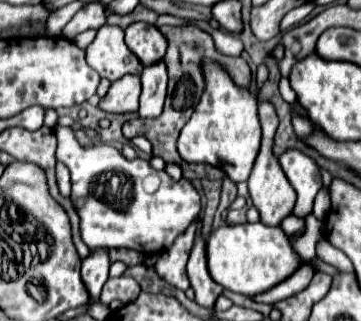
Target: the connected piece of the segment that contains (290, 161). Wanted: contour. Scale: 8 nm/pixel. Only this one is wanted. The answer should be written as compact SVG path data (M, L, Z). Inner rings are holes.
M289 149L279 157L279 163L291 183L291 187L297 191L297 203L293 207L293 215L299 219L305 219L313 211L315 195L321 189L321 173L315 161L307 155L303 155L297 149Z

